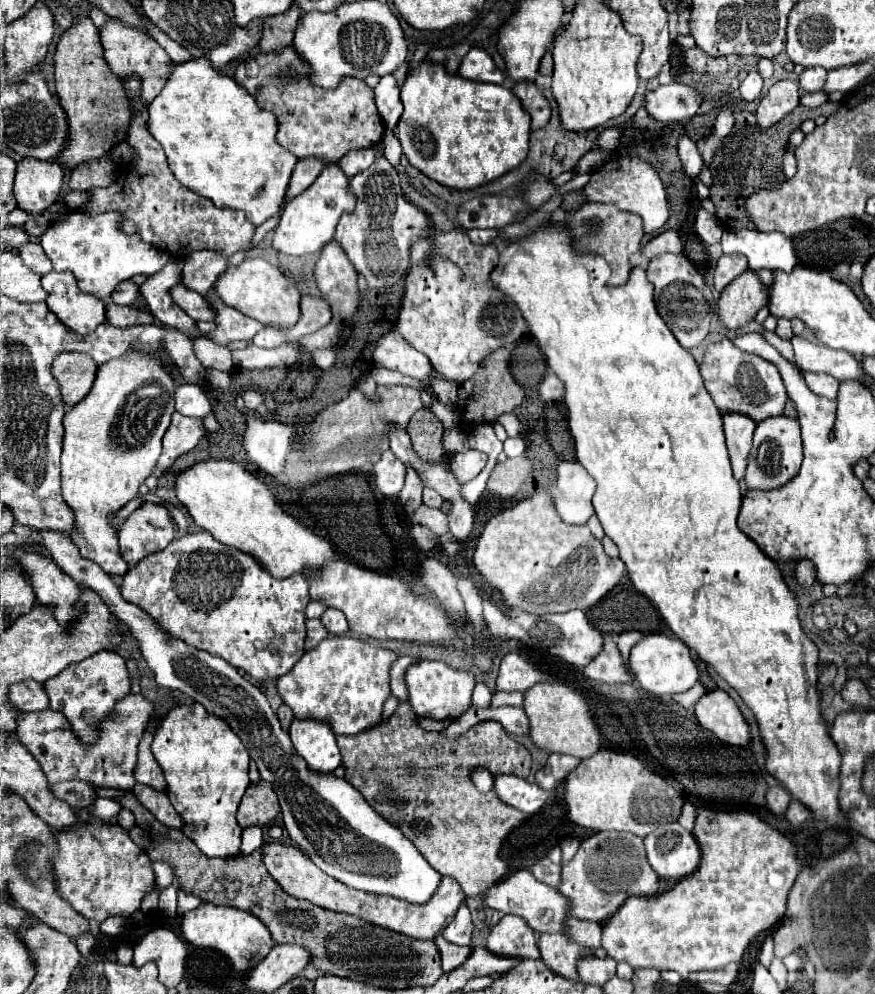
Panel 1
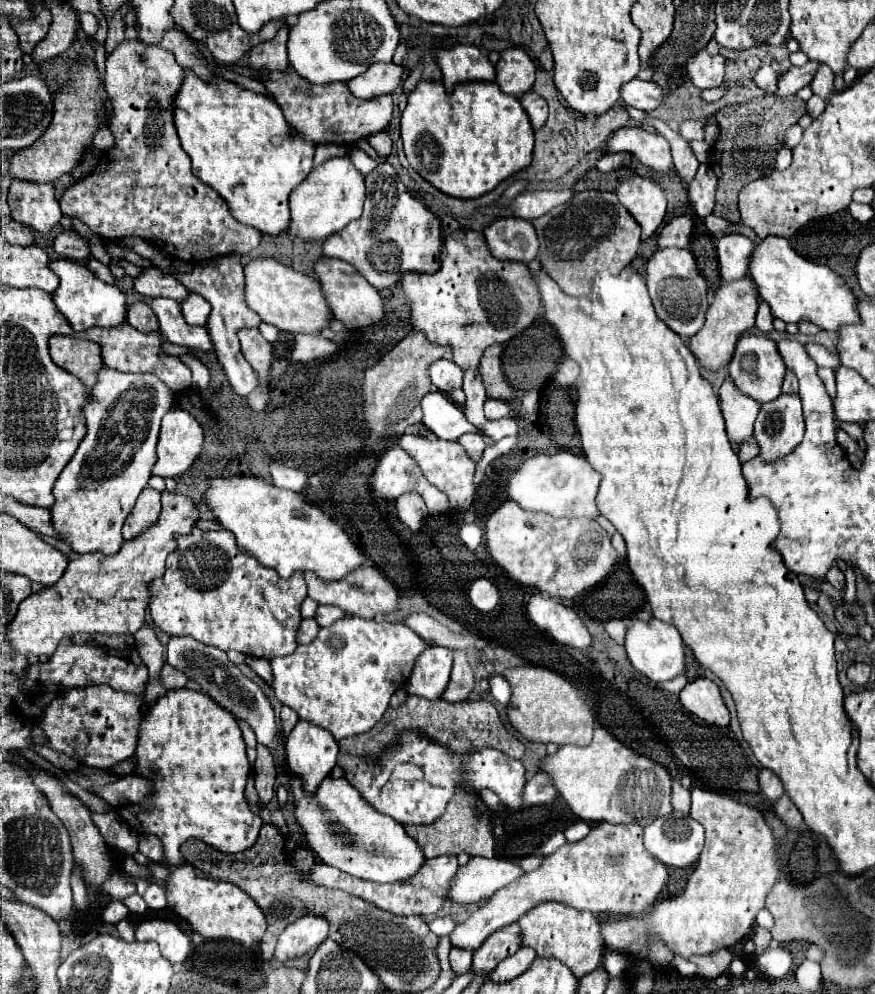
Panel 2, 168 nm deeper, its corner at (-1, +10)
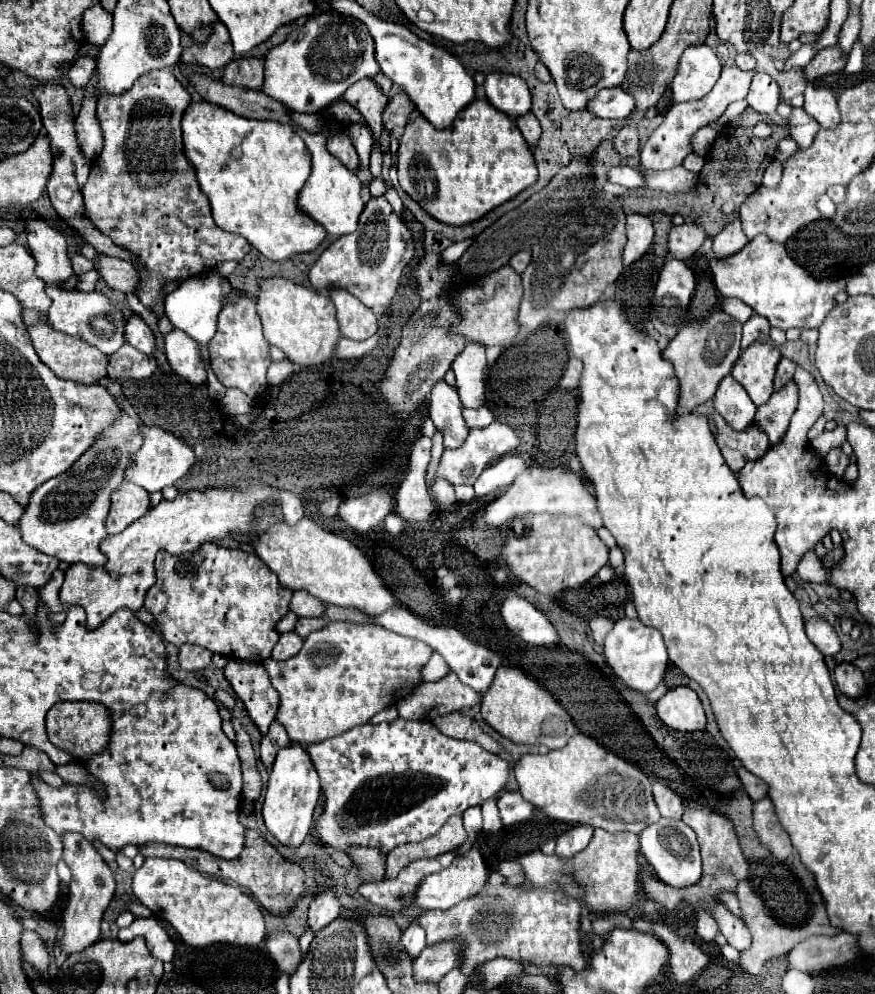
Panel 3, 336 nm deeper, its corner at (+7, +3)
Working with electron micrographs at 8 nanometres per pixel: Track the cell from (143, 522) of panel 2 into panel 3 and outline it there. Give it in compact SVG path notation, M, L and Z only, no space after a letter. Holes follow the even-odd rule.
M127 480L111 494L111 510L107 516L107 534L125 530L131 522L141 518L149 510L149 492L143 492L137 484Z

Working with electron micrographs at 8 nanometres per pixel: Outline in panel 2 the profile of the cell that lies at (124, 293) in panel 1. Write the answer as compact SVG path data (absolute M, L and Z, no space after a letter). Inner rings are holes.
M91 259L91 261L87 261L87 267L91 269L91 273L95 275L95 277L99 277L101 281L107 281L109 285L115 285L117 283L117 279L113 277L113 273L109 271L109 267L107 265L103 265L101 261L97 261L97 259Z

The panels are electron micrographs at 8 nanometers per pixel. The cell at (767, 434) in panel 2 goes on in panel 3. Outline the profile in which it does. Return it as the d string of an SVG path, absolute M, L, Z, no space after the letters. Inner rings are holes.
M787 382L781 390L773 392L771 398L757 408L755 424L767 432L771 444L777 444L787 432L789 420L797 408L797 386L795 382Z

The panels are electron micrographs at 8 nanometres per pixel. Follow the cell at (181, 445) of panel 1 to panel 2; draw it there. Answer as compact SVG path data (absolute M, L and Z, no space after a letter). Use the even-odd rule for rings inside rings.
M171 409L161 421L157 463L153 475L183 475L203 449L201 425L183 409Z

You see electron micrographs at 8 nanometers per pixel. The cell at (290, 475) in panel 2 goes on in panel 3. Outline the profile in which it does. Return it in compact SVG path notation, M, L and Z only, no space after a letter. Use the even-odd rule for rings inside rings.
M279 490L279 500L281 500L281 510L283 510L285 522L297 524L305 516L303 514L303 504L295 494L291 494L287 490Z

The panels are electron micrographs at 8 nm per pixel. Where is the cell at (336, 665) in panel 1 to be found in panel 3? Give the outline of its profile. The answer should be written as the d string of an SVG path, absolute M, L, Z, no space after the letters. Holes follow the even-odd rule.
M329 622L325 628L311 632L301 652L291 660L265 664L271 684L281 696L277 722L285 726L295 744L343 734L411 694L423 682L421 670L431 654L431 646L377 624Z

